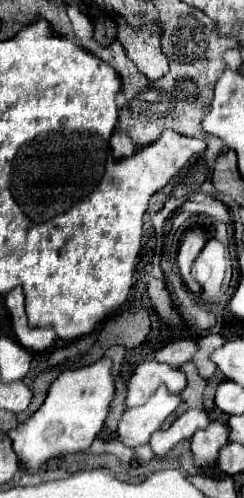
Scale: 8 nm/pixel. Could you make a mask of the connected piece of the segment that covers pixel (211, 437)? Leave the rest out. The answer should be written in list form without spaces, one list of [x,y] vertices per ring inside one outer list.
[[[210,422],[208,428],[198,430],[190,442],[196,466],[212,464],[216,462],[218,452],[228,444],[228,426],[222,422]]]

